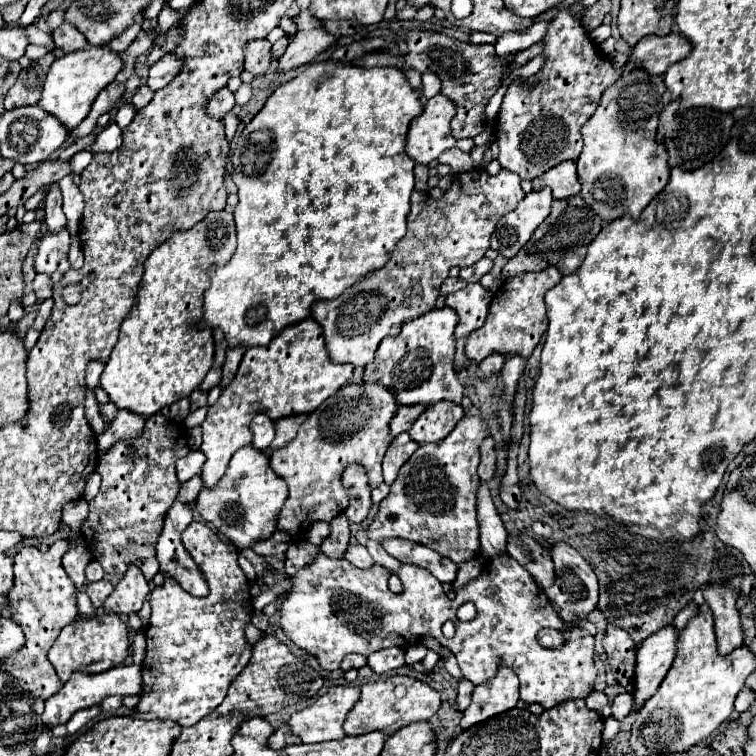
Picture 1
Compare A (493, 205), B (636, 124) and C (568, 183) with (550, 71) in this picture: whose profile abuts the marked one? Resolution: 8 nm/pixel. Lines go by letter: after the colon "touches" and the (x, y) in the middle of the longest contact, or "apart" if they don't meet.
A: touches (513, 171)
B: touches (593, 114)
C: touches (552, 167)

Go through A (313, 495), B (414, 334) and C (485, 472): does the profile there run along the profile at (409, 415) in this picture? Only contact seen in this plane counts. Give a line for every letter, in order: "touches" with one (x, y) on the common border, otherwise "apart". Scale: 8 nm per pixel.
A: touches (391, 420)
B: touches (414, 404)
C: apart

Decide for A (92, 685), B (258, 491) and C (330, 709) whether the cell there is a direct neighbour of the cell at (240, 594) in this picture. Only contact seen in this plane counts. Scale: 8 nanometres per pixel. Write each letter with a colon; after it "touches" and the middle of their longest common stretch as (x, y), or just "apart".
A: touches (142, 681)
B: touches (220, 535)
C: apart

